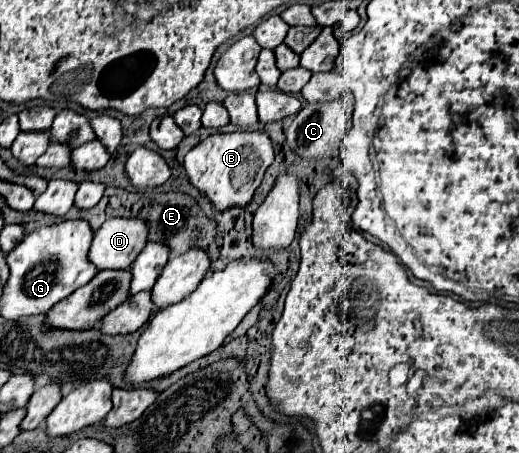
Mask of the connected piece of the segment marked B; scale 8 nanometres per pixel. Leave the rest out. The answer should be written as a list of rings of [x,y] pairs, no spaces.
[[[234,131],[214,133],[192,147],[184,157],[188,179],[194,187],[206,193],[206,197],[218,207],[228,209],[232,205],[246,207],[258,189],[264,171],[274,161],[274,147],[264,131]]]

